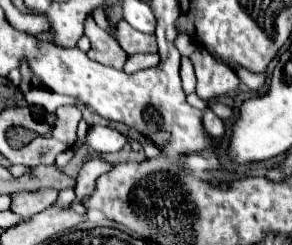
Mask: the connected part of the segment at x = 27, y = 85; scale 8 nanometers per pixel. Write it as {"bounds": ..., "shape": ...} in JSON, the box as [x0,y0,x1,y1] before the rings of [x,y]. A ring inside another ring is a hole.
{"bounds":[20,61,46,93],"shape":[[[20,61],[20,75],[22,75],[22,83],[20,83],[20,91],[22,93],[28,93],[32,89],[40,89],[40,91],[46,91],[40,81],[36,81],[36,77],[32,77],[32,69],[28,69],[28,61]]]}

